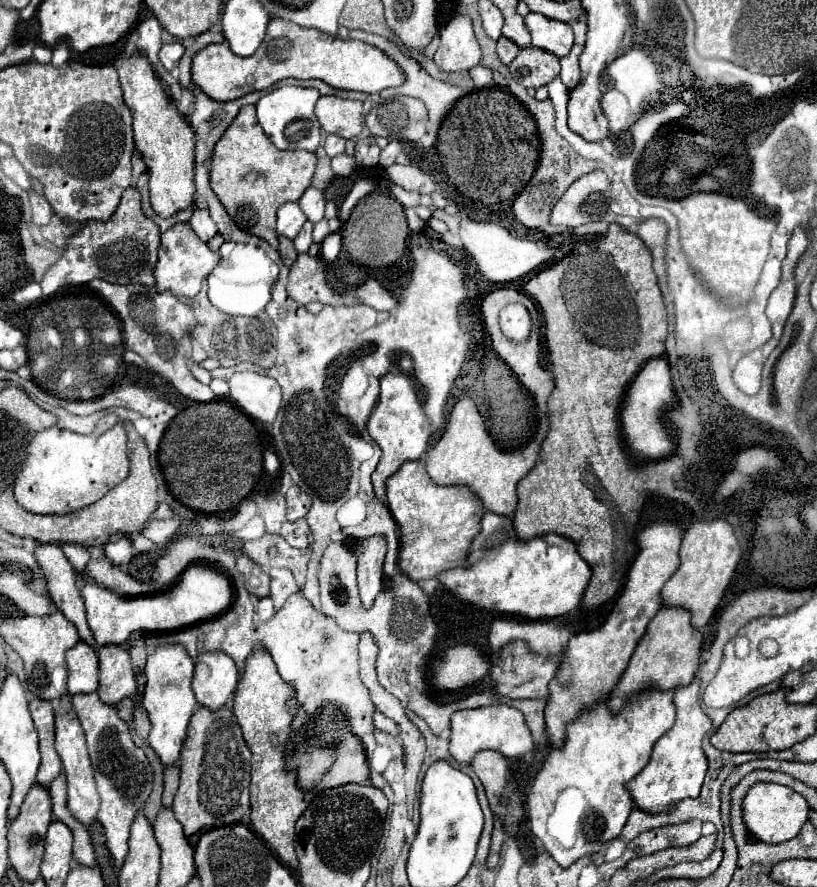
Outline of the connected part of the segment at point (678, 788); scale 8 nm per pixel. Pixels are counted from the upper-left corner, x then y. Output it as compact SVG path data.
M694 678L694 682L688 686L676 688L674 692L676 724L654 744L650 762L644 766L644 770L626 782L634 804L648 814L666 814L672 810L672 804L678 804L684 798L700 796L700 788L708 770L708 760L702 752L702 738L710 732L712 720L700 708L698 694L700 694L698 678Z

